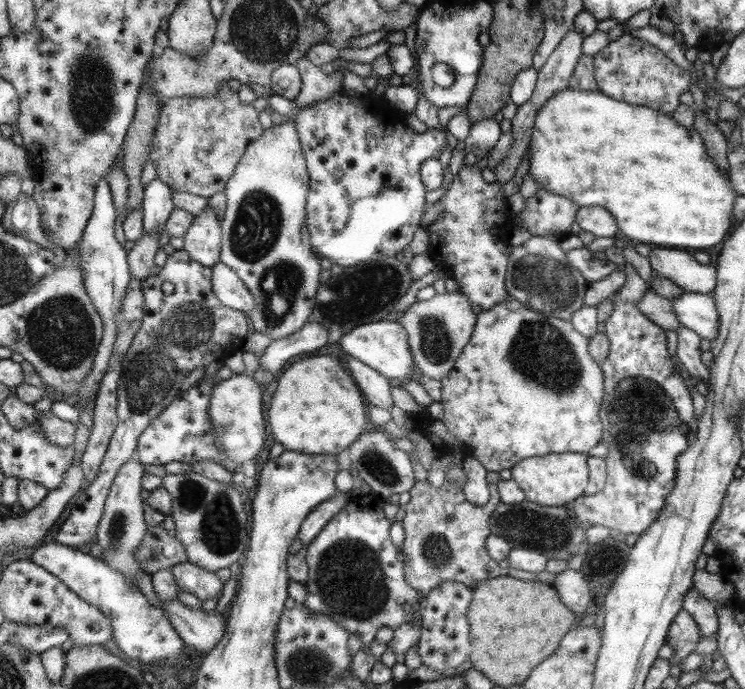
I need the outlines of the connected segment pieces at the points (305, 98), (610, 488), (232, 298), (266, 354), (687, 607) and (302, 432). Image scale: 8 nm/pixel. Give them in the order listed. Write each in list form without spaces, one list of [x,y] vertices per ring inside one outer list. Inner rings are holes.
[[[304,57],[295,62],[295,68],[300,74],[300,91],[293,99],[296,107],[306,107],[318,100],[327,98],[330,94],[340,92],[342,73],[347,71],[342,67],[334,66],[331,75],[322,74],[320,68]]]
[[[625,264],[624,273],[626,279],[623,286],[618,288],[611,298],[614,300],[614,312],[609,315],[609,318],[604,322],[605,332],[604,334],[608,338],[608,355],[604,358],[603,362],[600,363],[600,369],[604,375],[604,398],[603,404],[600,406],[600,421],[605,422],[605,438],[601,439],[608,448],[608,457],[605,458],[606,464],[606,482],[603,490],[593,495],[582,494],[575,501],[567,504],[573,512],[573,516],[581,529],[586,530],[592,526],[603,526],[609,530],[615,529],[619,532],[619,535],[626,536],[629,534],[635,534],[637,536],[643,534],[645,530],[652,525],[652,522],[660,516],[661,510],[666,504],[668,494],[672,493],[672,490],[676,486],[676,474],[677,474],[677,462],[676,458],[689,445],[692,444],[692,440],[696,436],[695,432],[695,408],[691,408],[691,392],[685,390],[685,384],[683,379],[679,378],[677,366],[671,362],[671,356],[667,352],[667,346],[665,346],[665,333],[662,328],[655,326],[650,320],[647,320],[639,310],[636,309],[636,300],[649,288],[648,284],[641,279],[638,275],[634,275],[634,269]]]
[[[220,260],[211,270],[212,290],[220,302],[227,307],[248,314],[253,308],[254,300],[241,279],[227,266],[224,266]]]
[[[307,322],[296,333],[270,342],[258,356],[258,366],[266,368],[269,374],[275,374],[283,362],[289,362],[293,356],[307,354],[325,344],[328,331],[316,322]]]
[[[693,588],[684,596],[683,609],[695,620],[701,637],[707,638],[707,636],[715,634],[718,621],[714,604],[707,601]]]
[[[313,356],[313,358],[307,358],[307,360],[301,360],[301,362],[295,362],[281,374],[281,378],[277,380],[277,390],[271,398],[271,404],[267,412],[267,422],[269,422],[269,428],[271,428],[270,435],[274,440],[277,440],[279,444],[285,446],[285,450],[289,451],[301,451],[305,454],[336,454],[345,450],[347,446],[351,445],[353,440],[359,436],[359,432],[363,430],[363,424],[365,424],[365,404],[363,404],[363,398],[361,398],[361,391],[357,390],[355,386],[356,381],[337,364],[337,360],[329,358],[329,356]]]

